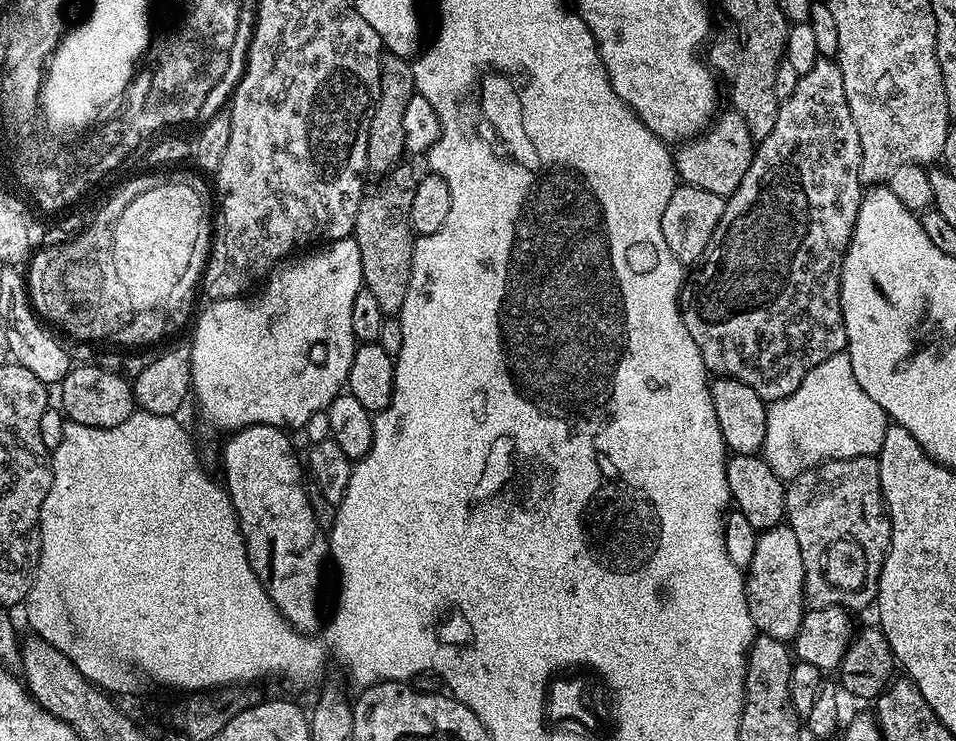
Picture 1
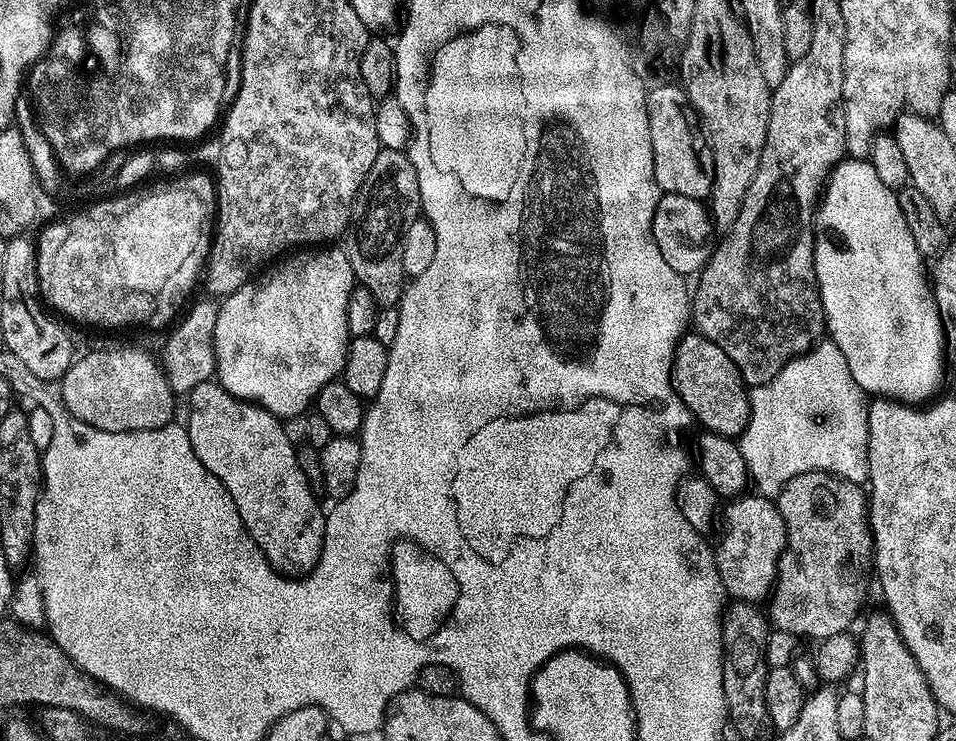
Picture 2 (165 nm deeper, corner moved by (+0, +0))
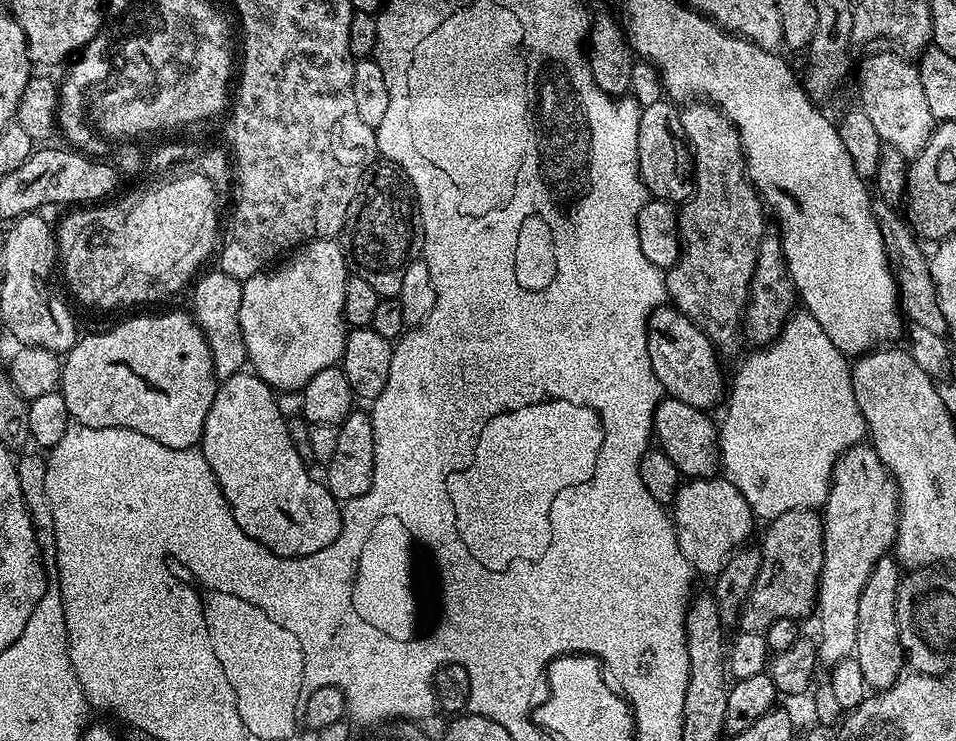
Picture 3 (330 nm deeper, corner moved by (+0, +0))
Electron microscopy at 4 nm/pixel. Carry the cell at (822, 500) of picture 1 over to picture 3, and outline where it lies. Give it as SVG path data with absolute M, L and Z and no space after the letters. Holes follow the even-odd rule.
M796 509L767 521L766 527L764 544L759 545L758 578L754 578L754 586L738 613L741 632L765 633L779 619L800 622L803 616L811 617L820 591L820 571L824 561L823 519L815 511Z

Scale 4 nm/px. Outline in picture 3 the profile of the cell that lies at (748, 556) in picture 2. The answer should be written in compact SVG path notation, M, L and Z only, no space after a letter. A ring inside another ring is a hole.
M725 478L710 480L689 479L676 489L676 499L670 505L672 527L676 529L678 546L690 562L693 573L709 578L719 576L724 563L737 548L749 543L754 515L738 487Z

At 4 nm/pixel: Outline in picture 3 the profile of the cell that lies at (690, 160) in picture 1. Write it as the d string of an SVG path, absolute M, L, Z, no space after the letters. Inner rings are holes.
M661 98L653 105L646 105L640 109L638 166L649 197L683 202L693 195L694 161L684 138L680 112L671 99Z

